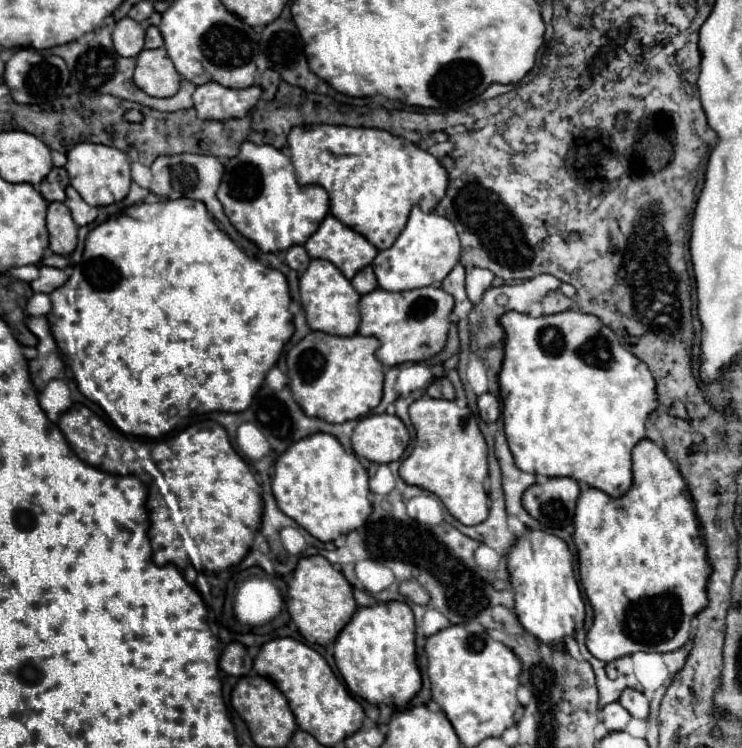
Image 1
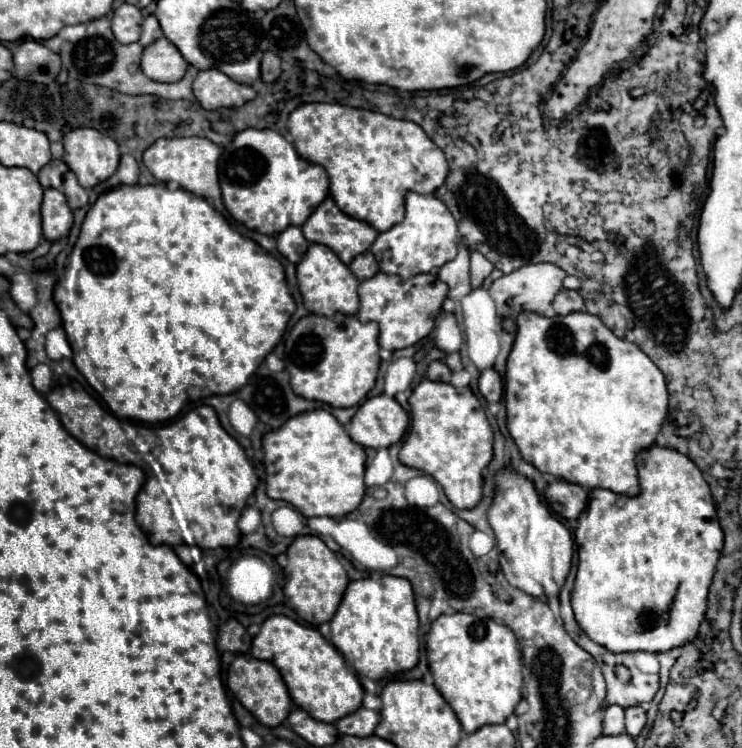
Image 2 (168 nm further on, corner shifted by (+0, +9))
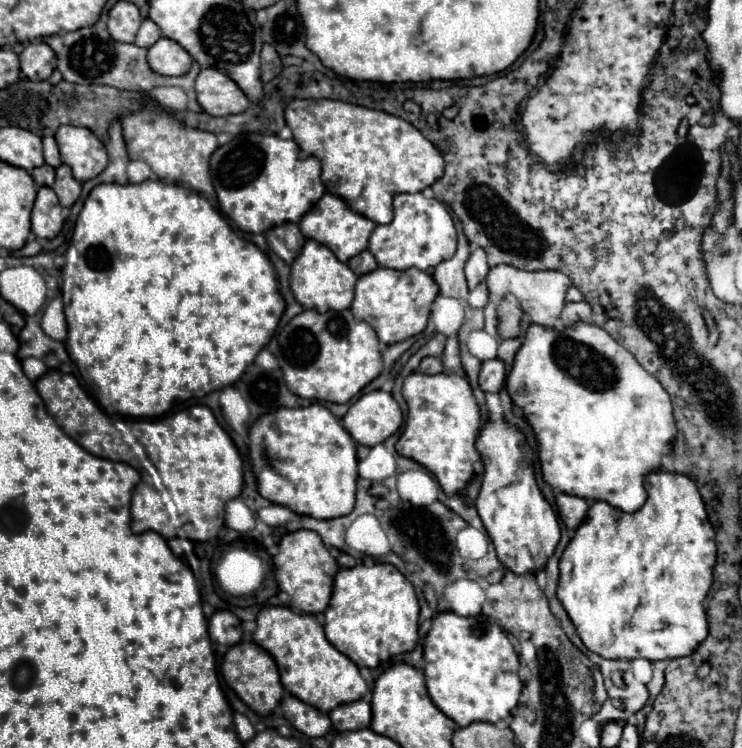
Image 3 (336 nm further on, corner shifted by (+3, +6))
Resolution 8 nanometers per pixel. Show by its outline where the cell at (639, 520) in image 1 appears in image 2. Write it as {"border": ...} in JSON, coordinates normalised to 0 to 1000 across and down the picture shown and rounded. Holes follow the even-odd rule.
{"border":[[[888,595],[864,603],[858,616],[864,659],[848,664],[815,654],[794,656],[791,680],[783,686],[775,710],[780,745],[770,793],[775,828],[796,857],[813,862],[823,873],[888,873],[931,860],[950,828],[953,790],[974,734],[974,710],[966,697],[964,672],[942,624],[915,603]]]}

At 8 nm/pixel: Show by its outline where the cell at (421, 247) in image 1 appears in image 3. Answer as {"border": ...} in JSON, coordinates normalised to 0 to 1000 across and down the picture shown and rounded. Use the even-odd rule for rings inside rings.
{"border":[[[534,259],[531,262],[531,294],[518,302],[507,302],[507,307],[499,316],[496,334],[504,340],[509,353],[515,358],[528,358],[547,364],[550,358],[563,358],[563,361],[577,361],[585,358],[588,353],[604,348],[615,337],[615,305],[609,297],[609,289],[604,286],[601,275],[590,270],[588,265],[574,265],[571,259]]]}

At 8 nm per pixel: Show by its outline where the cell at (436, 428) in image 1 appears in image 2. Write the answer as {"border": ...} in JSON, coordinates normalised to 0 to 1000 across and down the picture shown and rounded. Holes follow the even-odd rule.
{"border":[[[567,507],[551,531],[551,541],[554,544],[554,574],[549,587],[540,595],[538,616],[549,624],[559,624],[559,627],[567,627],[584,635],[586,643],[597,651],[602,667],[616,680],[640,678],[648,670],[648,646],[651,646],[648,630],[659,622],[664,611],[664,576],[659,571],[659,563],[654,557],[654,549],[646,533],[632,517],[616,520],[608,512]]]}

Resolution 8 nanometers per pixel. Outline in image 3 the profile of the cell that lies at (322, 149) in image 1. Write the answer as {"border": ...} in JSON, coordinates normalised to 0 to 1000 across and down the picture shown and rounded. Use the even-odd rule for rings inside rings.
{"border":[[[394,134],[385,144],[385,166],[396,179],[404,209],[426,209],[434,217],[434,241],[442,257],[458,262],[474,283],[496,289],[507,299],[528,294],[528,265],[539,257],[569,257],[598,233],[598,211],[563,171],[547,160],[458,134]]]}

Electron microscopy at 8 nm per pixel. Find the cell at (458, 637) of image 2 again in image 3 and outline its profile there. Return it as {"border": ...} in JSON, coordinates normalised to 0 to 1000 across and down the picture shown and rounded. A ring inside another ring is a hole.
{"border":[[[593,818],[570,857],[574,882],[574,920],[582,939],[617,971],[652,963],[668,968],[695,947],[704,912],[698,906],[698,874],[685,848],[658,824],[625,826],[612,818]]]}

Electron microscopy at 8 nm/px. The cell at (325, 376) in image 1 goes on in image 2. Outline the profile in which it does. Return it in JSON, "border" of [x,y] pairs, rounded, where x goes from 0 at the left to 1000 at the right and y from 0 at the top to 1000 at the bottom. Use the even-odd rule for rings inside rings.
{"border":[[[451,418],[449,424],[414,421],[403,426],[384,453],[384,483],[392,517],[403,531],[433,536],[446,544],[481,541],[505,515],[511,496],[511,437],[487,432],[478,421]]]}

